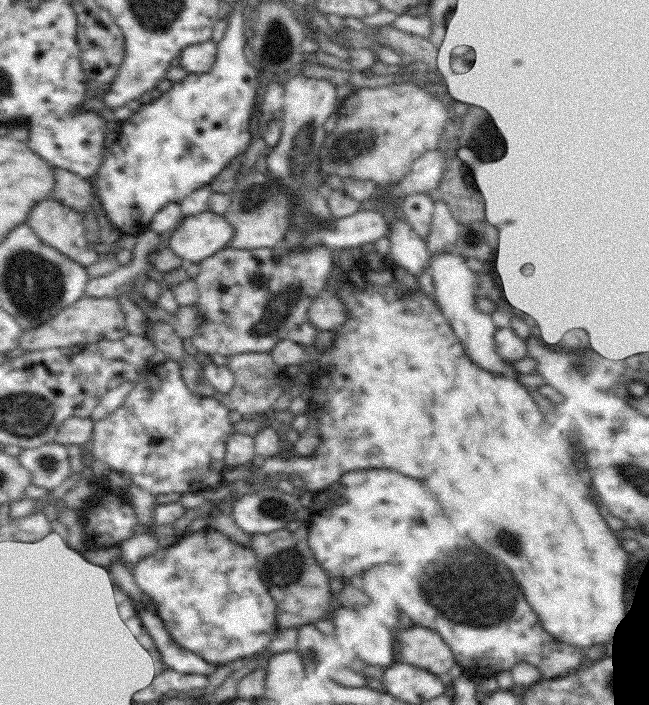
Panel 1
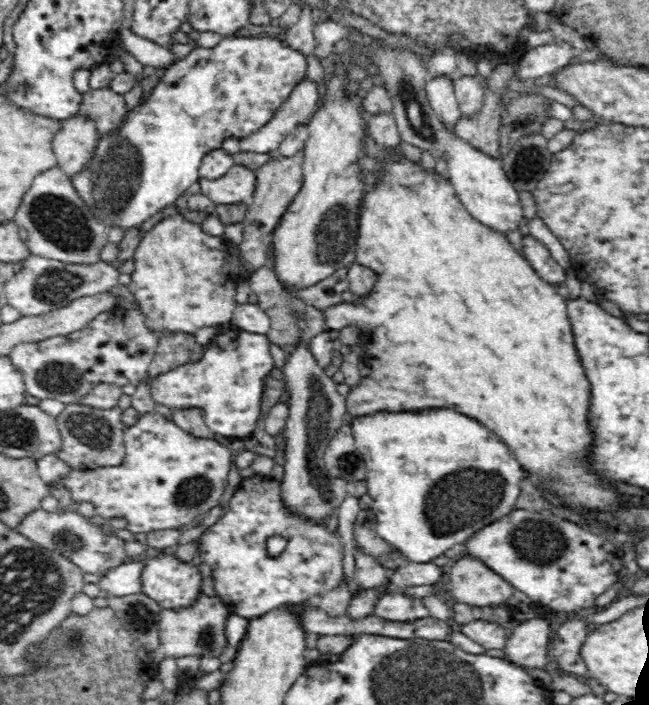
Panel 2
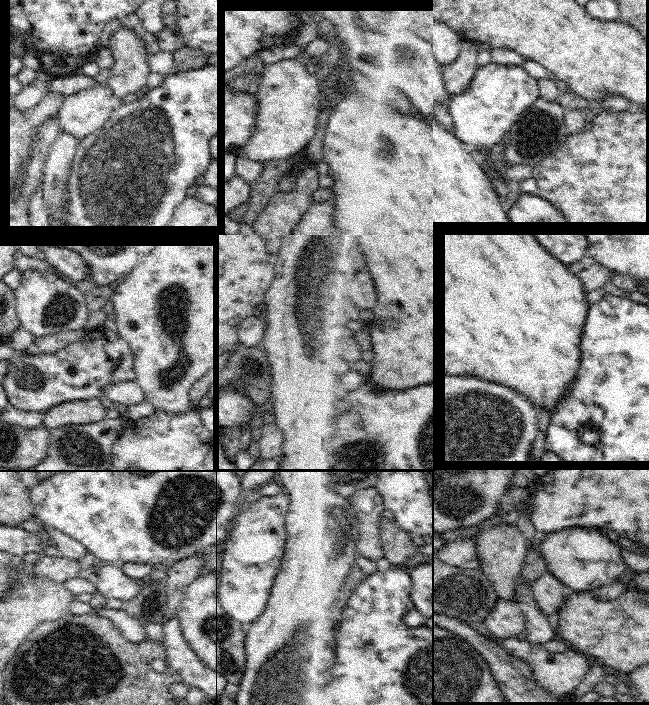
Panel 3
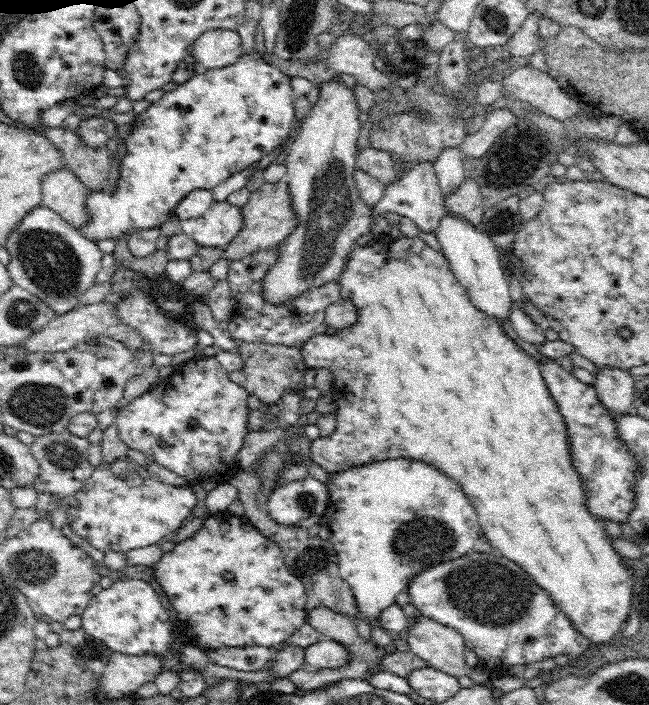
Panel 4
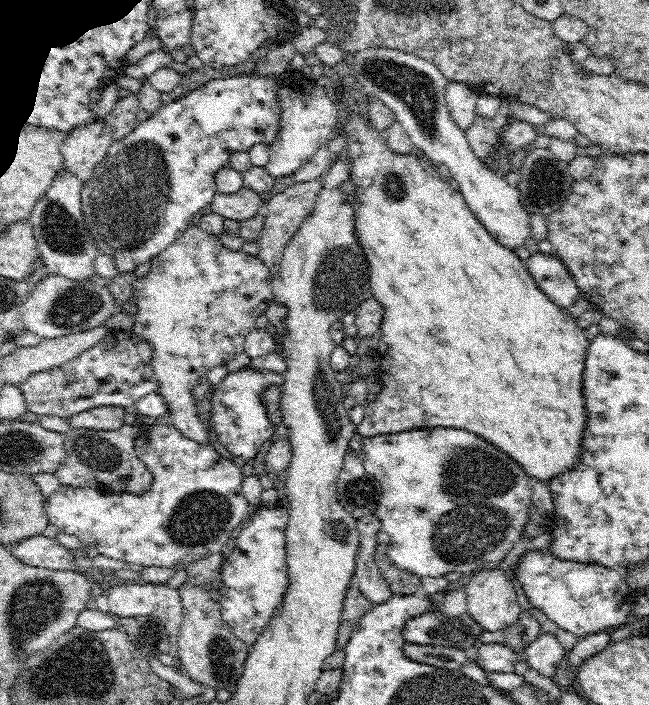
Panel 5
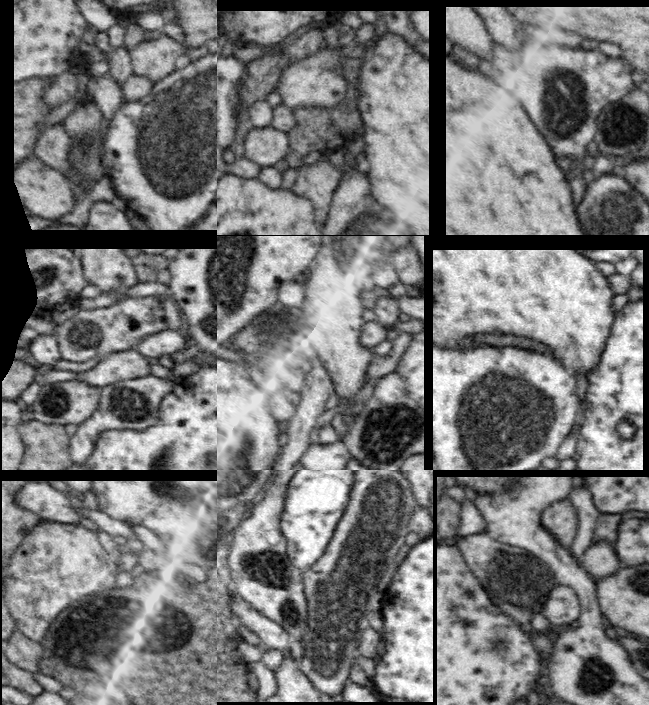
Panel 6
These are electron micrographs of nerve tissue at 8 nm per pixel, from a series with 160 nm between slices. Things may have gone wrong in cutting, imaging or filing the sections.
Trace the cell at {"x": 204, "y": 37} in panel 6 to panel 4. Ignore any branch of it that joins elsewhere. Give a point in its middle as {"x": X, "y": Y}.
{"x": 90, "y": 165}

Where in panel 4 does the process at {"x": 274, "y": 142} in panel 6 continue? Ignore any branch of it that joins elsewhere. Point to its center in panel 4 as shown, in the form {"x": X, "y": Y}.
{"x": 221, "y": 224}

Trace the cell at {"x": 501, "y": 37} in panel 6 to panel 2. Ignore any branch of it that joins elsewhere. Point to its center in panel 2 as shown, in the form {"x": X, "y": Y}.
{"x": 441, "y": 94}

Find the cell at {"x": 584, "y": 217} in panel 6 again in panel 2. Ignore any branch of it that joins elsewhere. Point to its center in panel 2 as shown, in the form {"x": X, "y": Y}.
{"x": 538, "y": 256}

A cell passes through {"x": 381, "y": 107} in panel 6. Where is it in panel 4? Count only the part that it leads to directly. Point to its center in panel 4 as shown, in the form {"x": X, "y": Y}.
{"x": 423, "y": 375}

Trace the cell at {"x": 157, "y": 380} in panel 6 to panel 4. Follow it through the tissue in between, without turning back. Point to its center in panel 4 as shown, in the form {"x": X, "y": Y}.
{"x": 63, "y": 458}

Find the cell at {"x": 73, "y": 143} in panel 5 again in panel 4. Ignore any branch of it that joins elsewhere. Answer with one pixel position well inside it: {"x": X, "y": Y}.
{"x": 64, "y": 194}

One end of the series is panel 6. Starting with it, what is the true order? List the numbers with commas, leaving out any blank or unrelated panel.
6, 3, 5, 2, 4, 1

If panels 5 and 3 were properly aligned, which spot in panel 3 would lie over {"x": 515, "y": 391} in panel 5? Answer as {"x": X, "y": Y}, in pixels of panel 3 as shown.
{"x": 518, "y": 346}

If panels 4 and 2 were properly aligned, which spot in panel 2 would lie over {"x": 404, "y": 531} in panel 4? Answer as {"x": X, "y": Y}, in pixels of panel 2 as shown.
{"x": 439, "y": 484}

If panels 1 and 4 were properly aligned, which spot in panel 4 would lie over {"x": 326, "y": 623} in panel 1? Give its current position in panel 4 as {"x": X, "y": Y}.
{"x": 346, "y": 615}

